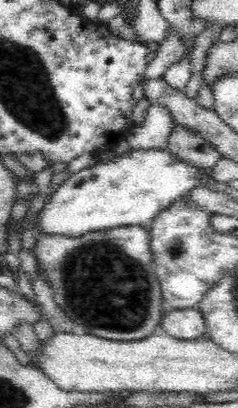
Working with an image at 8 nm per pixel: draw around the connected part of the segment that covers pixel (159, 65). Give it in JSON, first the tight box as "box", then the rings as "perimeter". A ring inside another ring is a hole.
{"box":[143,25,187,79],"perimeter":[[[170,25],[170,33],[168,38],[162,43],[158,44],[157,52],[151,53],[146,71],[143,75],[145,79],[162,78],[164,72],[176,62],[182,59],[182,56],[187,52],[187,45],[178,39],[173,27]]]}

